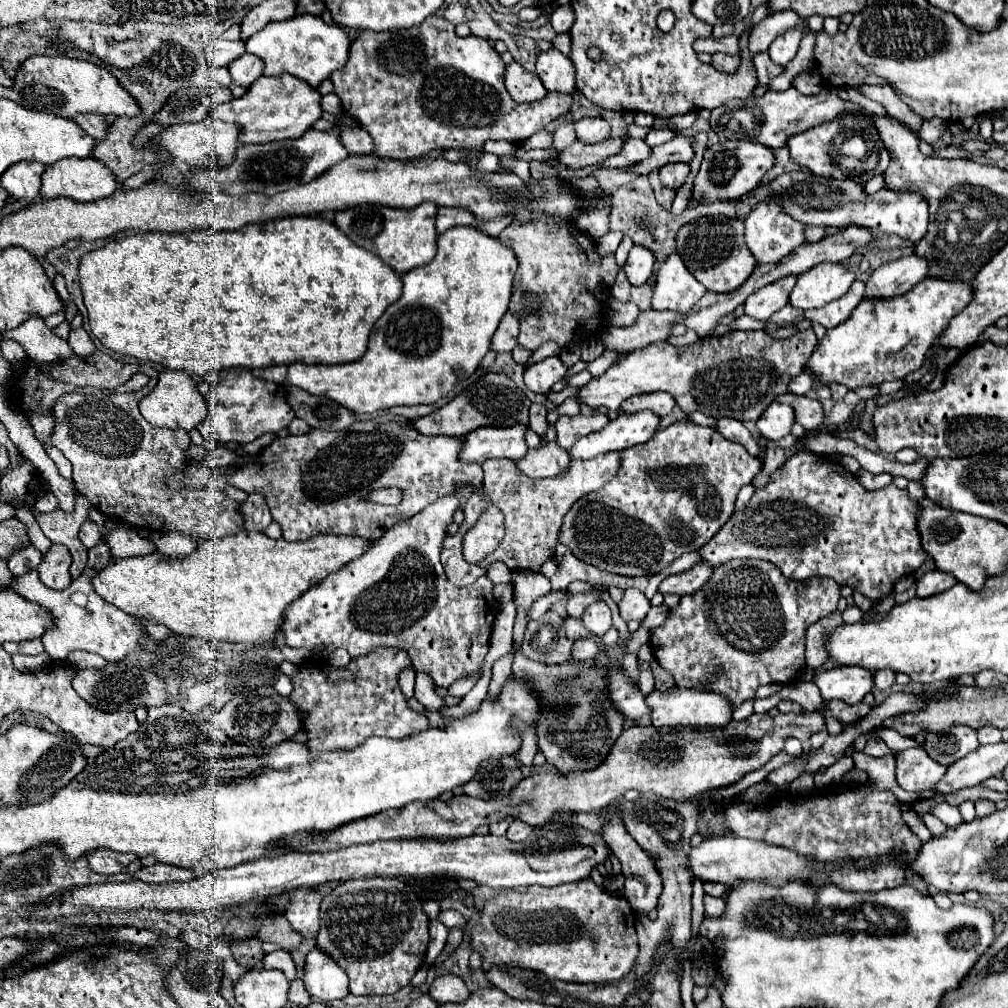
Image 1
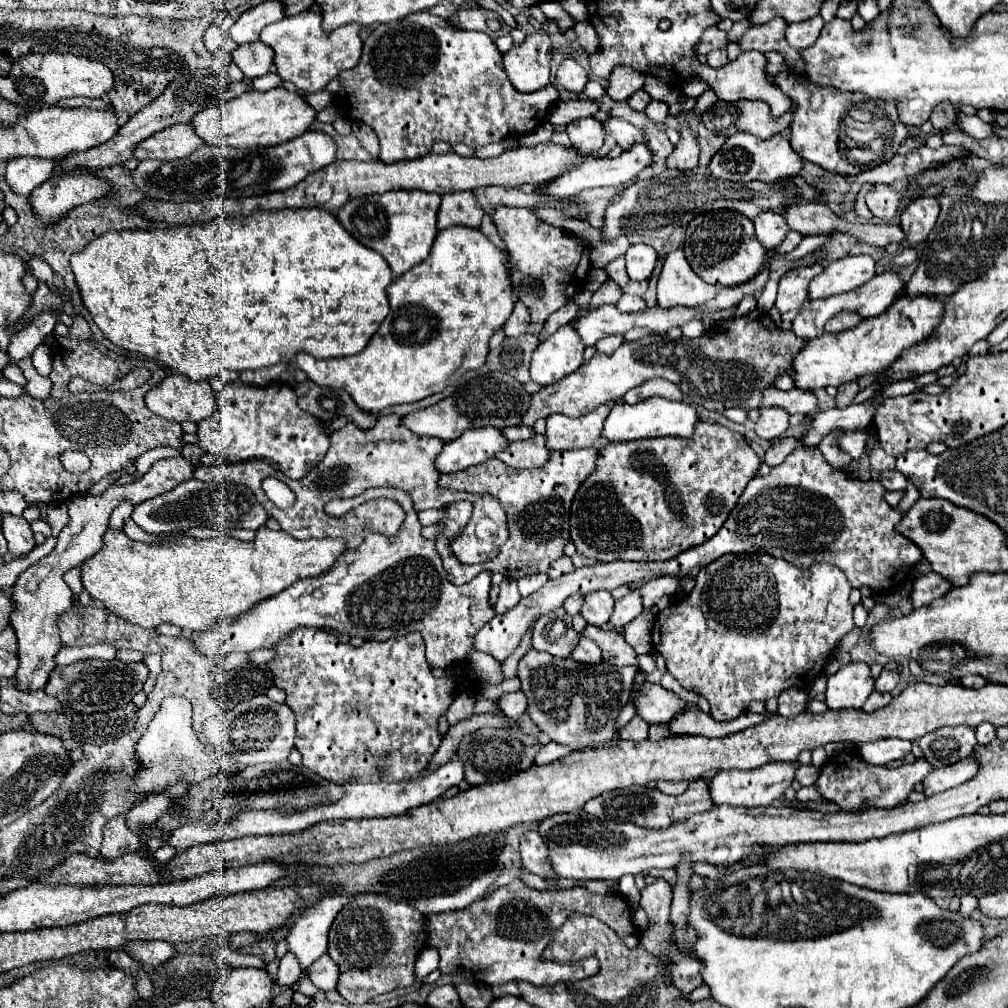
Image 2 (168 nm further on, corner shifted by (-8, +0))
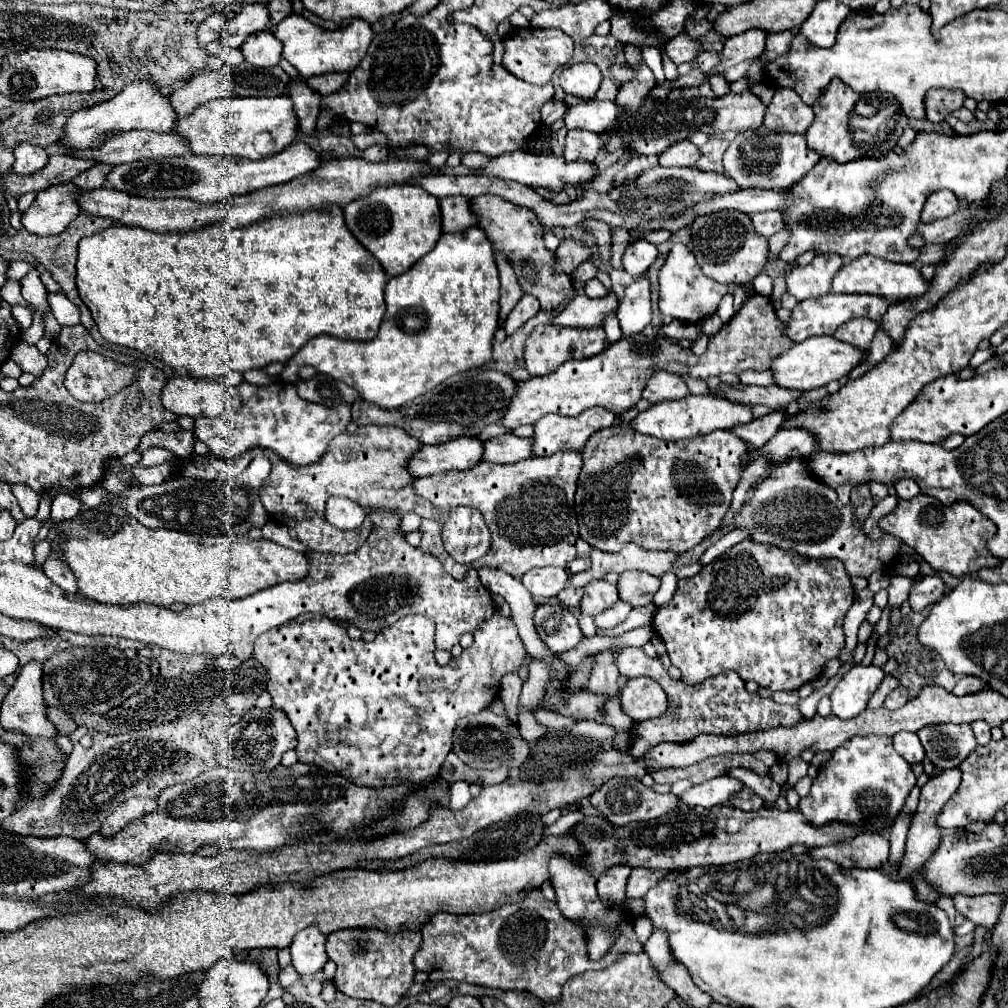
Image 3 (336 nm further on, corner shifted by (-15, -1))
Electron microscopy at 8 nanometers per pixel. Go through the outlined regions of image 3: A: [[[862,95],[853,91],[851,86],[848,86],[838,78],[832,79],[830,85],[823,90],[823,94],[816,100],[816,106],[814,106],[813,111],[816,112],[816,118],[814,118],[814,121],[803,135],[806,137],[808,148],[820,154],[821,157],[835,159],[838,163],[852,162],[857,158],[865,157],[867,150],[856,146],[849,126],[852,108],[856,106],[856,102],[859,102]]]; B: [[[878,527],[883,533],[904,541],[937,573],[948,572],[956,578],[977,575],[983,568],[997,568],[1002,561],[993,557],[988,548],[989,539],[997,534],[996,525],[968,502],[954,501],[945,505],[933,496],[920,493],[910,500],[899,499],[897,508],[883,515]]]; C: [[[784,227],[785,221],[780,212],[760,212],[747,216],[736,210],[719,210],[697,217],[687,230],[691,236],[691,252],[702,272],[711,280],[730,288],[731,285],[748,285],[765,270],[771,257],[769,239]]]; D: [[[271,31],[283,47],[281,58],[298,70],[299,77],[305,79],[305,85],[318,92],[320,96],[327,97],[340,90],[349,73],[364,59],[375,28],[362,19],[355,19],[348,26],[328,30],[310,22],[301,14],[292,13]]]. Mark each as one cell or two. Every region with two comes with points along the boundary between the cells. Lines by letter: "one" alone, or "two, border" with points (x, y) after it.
A: one
B: one
C: two, border (751, 216), (751, 224), (754, 229), (768, 239)
D: two, border (348, 73), (331, 72), (310, 76), (305, 79)

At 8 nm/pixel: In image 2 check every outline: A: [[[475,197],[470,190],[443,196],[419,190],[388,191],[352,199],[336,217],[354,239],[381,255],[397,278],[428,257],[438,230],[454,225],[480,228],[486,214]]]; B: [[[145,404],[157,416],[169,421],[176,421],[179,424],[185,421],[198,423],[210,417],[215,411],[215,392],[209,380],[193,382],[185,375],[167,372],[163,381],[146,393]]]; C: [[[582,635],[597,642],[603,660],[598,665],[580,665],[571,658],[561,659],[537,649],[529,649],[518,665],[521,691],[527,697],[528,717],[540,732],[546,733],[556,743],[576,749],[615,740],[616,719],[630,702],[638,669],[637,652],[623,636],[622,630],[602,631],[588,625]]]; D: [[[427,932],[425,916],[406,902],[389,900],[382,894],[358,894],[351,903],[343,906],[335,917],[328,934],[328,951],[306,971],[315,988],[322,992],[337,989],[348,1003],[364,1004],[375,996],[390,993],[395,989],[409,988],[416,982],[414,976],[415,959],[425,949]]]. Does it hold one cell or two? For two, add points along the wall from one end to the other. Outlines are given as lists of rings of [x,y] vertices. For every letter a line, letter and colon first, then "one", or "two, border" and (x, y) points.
A: two, border (441, 196), (436, 214), (436, 227), (438, 229)
B: one
C: two, border (604, 660), (616, 666), (633, 665), (637, 668)
D: two, border (328, 953), (339, 973), (336, 988)

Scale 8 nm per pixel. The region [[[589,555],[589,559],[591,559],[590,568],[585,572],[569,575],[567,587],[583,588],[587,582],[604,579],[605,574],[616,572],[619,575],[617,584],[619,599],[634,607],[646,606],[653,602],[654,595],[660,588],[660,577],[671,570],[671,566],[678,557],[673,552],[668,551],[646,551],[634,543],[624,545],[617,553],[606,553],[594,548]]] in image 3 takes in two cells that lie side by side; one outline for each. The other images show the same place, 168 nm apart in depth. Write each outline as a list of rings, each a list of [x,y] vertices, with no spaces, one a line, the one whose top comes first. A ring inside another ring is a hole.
[[[636,544],[624,545],[617,553],[606,553],[594,548],[589,553],[591,566],[585,572],[569,575],[567,587],[583,588],[587,582],[604,579],[604,575],[626,571],[645,571],[662,577],[671,570],[678,555],[668,551],[646,551]]]
[[[626,571],[619,575],[617,590],[619,599],[634,607],[646,606],[653,602],[660,588],[661,578],[645,571]]]

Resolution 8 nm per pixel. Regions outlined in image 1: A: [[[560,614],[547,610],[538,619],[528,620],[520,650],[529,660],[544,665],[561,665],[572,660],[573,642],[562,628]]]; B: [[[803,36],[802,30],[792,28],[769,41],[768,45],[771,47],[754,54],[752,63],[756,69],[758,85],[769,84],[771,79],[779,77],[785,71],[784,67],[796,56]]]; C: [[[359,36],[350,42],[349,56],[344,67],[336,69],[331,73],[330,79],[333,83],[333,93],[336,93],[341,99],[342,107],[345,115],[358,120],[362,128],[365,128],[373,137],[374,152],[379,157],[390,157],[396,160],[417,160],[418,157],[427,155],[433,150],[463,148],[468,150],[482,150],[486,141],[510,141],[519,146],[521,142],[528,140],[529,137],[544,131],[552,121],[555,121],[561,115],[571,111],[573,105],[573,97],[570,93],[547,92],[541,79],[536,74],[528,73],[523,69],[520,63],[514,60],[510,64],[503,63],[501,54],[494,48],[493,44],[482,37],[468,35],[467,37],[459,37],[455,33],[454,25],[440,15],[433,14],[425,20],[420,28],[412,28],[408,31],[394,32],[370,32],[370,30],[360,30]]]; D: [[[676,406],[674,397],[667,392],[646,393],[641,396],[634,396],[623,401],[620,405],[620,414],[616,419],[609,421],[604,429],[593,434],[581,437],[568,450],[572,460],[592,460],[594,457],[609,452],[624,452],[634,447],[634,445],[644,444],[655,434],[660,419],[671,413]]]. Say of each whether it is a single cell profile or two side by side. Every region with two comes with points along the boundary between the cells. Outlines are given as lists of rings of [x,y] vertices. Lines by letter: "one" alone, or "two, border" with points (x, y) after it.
A: one
B: two, border (765, 50), (768, 57), (783, 68)
C: two, border (506, 66), (504, 70), (504, 85), (510, 95), (518, 102), (538, 101), (548, 93)
D: two, border (620, 412), (649, 411), (660, 418)

